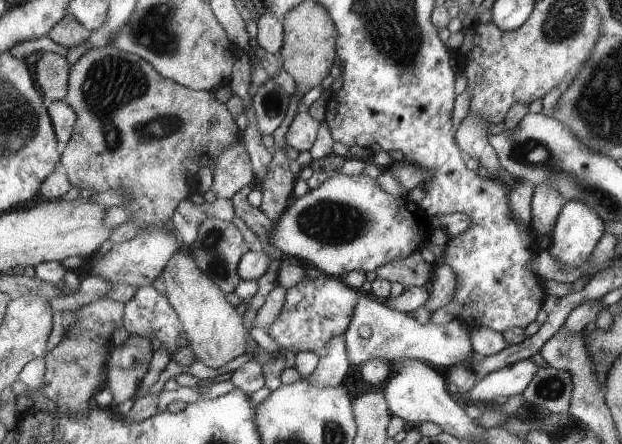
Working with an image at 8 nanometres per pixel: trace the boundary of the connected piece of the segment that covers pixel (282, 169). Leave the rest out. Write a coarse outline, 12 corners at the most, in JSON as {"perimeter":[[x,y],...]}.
{"perimeter":[[274,152],[259,209],[274,222],[293,203],[291,160]]}

